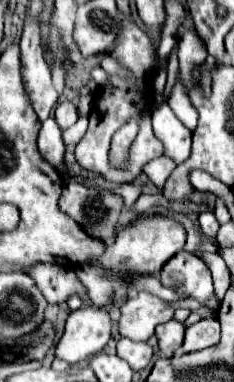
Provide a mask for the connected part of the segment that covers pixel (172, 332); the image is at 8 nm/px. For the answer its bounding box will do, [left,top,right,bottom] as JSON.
[156,320,186,358]

